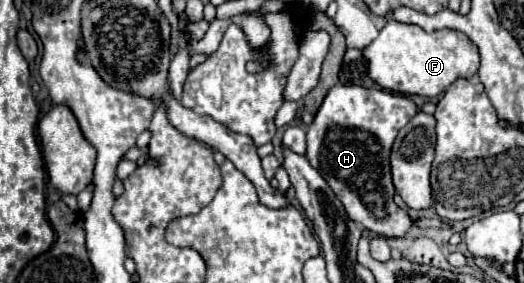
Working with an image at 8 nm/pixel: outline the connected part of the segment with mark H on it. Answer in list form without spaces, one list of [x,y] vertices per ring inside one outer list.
[[[333,86],[319,112],[315,114],[313,124],[307,128],[307,160],[311,166],[325,178],[325,182],[331,186],[335,196],[345,206],[351,220],[361,224],[371,234],[377,234],[381,238],[403,238],[407,230],[413,226],[413,220],[407,210],[399,208],[393,202],[395,188],[391,184],[391,172],[389,172],[389,154],[393,140],[397,132],[417,114],[415,102],[405,98],[403,94],[395,94],[381,88],[363,88],[363,86]]]

